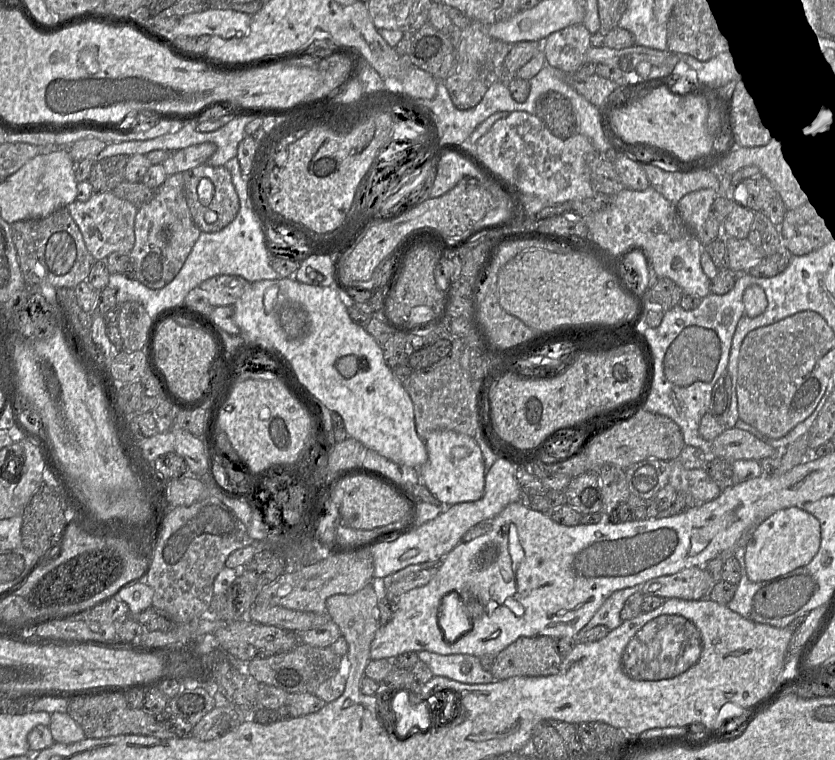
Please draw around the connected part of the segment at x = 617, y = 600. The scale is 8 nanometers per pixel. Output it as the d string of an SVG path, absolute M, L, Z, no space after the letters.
M635 585L615 591L605 600L590 621L577 633L577 635L583 637L588 630L598 625L605 626L609 630L619 627L622 623L620 612L626 600L634 593L641 591L641 586L642 585Z

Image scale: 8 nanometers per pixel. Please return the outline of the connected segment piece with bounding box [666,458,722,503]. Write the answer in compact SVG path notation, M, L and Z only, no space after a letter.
M678 458L666 461L670 462L670 476L668 483L672 485L677 492L690 493L700 503L711 501L721 494L722 489L713 481L706 468L687 469Z

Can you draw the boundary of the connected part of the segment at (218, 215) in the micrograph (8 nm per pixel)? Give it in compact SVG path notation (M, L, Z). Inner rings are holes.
M199 165L183 172L184 193L192 219L202 232L218 232L230 224L240 208L230 172L224 166Z

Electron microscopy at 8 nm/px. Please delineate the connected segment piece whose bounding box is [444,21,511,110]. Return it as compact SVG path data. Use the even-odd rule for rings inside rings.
M472 21L459 32L456 66L444 84L454 105L460 110L467 110L480 103L488 88L501 81L501 73L511 45L497 40L489 34L490 23Z

